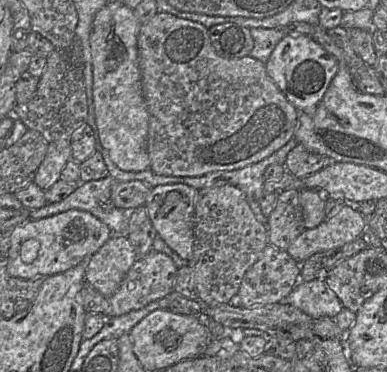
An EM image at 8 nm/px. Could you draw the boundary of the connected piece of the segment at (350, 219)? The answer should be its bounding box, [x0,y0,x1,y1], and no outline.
[286,204,368,263]

